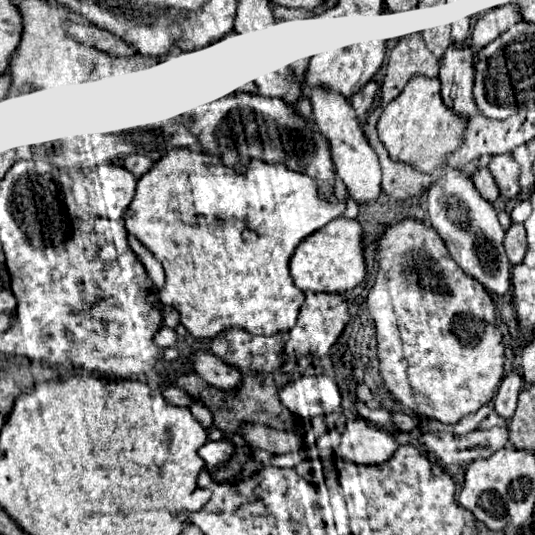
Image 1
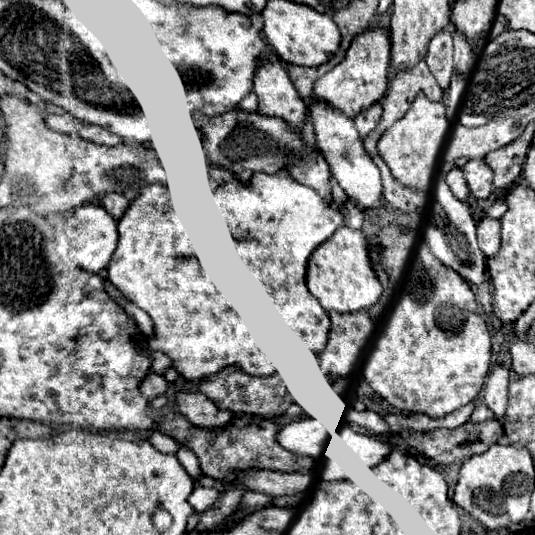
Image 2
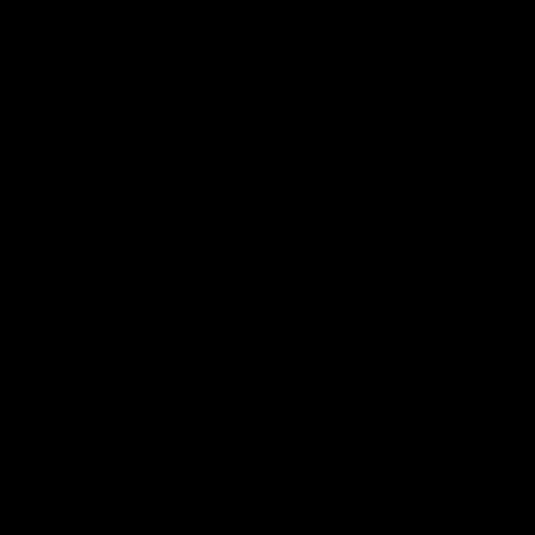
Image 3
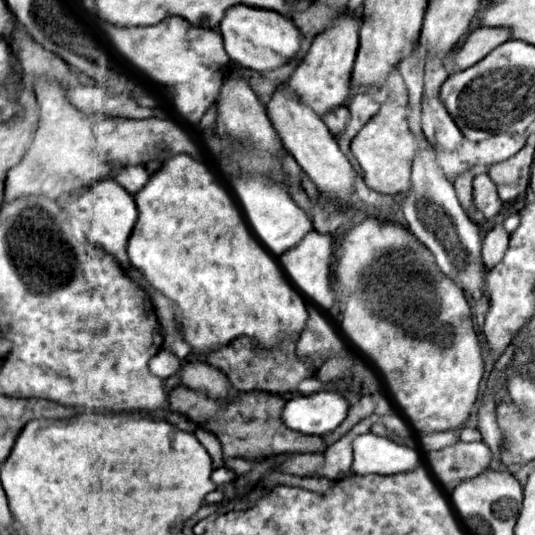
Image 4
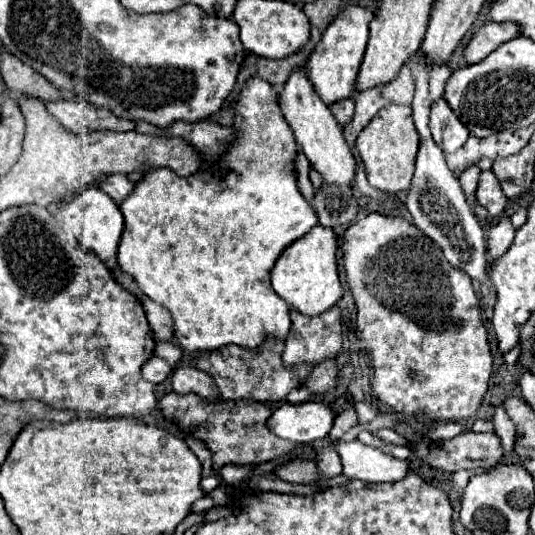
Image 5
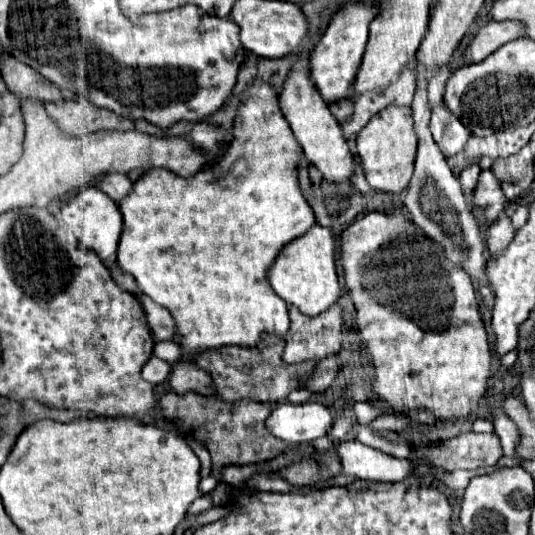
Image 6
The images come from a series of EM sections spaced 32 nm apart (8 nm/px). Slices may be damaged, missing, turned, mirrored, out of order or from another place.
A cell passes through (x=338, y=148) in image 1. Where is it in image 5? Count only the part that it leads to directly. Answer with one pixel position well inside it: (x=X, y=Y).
(x=314, y=125)

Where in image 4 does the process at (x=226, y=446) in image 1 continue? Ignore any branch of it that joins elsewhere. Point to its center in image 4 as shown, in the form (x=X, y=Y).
(x=223, y=475)

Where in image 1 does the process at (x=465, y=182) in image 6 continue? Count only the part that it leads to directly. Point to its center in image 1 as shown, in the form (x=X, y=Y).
(x=483, y=179)

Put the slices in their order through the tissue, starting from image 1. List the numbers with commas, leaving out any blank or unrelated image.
1, 2, 4, 5, 6

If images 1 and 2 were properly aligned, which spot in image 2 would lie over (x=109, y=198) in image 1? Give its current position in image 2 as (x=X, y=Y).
(x=90, y=246)

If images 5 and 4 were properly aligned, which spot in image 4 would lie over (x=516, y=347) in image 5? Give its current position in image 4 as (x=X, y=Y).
(x=506, y=354)

